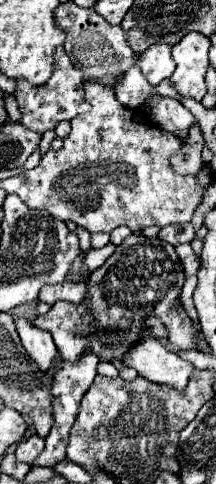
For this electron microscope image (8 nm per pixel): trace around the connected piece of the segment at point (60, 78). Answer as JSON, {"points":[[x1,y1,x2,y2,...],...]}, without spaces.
{"points":[[62,46,56,48,56,52,54,52,54,72,52,72,52,78,46,84,34,86,34,84,28,84,28,80,18,80,16,82,16,100,18,100,18,106,20,106,20,112,22,112,20,124,24,124,30,130,36,130,36,132,44,134,46,130,52,130,58,122,72,120,74,116,78,116,82,112,88,112,90,106,84,102,82,84,84,84,84,78,72,66,64,48]]}

